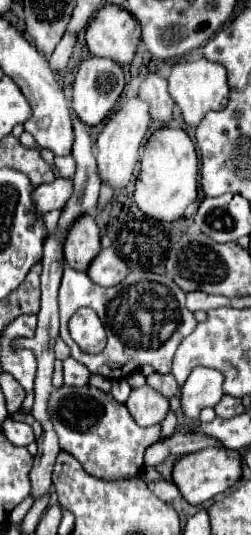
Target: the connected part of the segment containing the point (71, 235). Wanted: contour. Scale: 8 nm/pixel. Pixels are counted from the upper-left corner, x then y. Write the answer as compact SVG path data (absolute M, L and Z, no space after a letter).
M81 214L67 232L63 254L71 268L85 272L99 252L99 226L91 214Z

